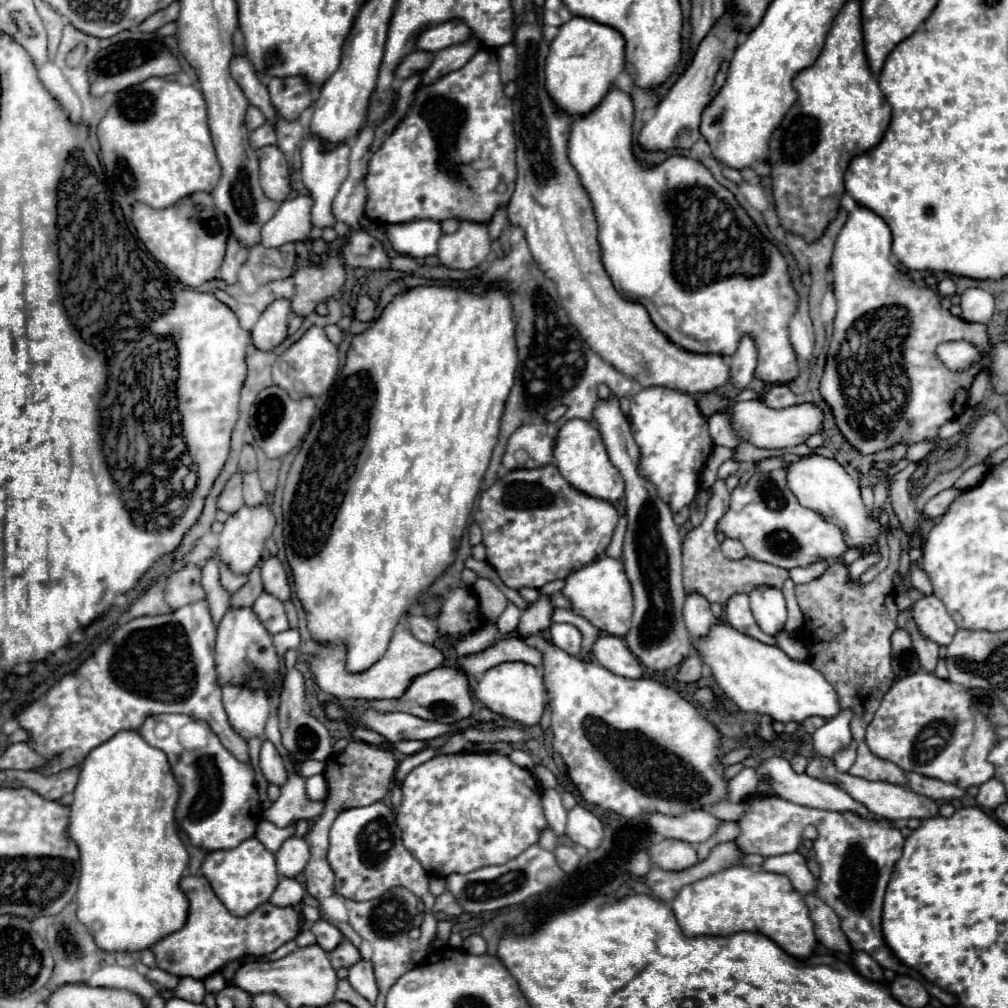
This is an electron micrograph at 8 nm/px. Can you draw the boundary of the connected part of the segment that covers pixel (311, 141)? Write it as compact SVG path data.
M308 136L304 146L302 146L302 182L308 188L308 192L312 194L314 206L312 206L312 226L318 228L332 228L336 224L336 218L332 214L332 200L340 188L340 184L346 180L348 174L348 154L350 154L350 146L342 144L334 150L324 152L320 148L318 138Z

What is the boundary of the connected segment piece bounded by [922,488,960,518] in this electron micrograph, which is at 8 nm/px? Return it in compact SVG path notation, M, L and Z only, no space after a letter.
M944 490L942 494L936 494L934 498L930 498L926 502L926 506L922 508L922 514L926 518L936 518L936 516L942 516L946 512L946 508L950 506L950 502L960 494L960 490Z

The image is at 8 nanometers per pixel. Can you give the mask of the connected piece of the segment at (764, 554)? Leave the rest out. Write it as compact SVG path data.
M782 456L762 458L742 472L738 486L730 494L730 508L718 520L716 532L744 544L746 556L780 568L808 566L818 560L836 560L846 552L842 532L822 520L812 510L800 506L786 484L788 462Z

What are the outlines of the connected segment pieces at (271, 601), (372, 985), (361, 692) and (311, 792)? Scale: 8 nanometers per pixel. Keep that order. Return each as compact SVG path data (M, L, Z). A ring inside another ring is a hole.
M264 592L254 602L252 610L258 616L258 620L262 622L262 626L270 634L278 634L278 632L288 630L288 618L286 618L286 612L284 612L284 604L278 598L274 598L272 594L266 594Z
M360 960L358 964L354 964L354 966L350 968L348 982L350 982L350 986L352 986L360 996L364 996L370 1004L376 1002L378 986L376 986L376 978L374 978L372 962L368 962L368 960Z
M398 624L386 654L376 664L372 664L372 668L368 668L366 672L360 672L360 674L346 672L346 668L344 668L346 648L342 644L330 646L330 652L326 658L314 656L308 664L316 676L318 686L324 692L332 694L334 698L346 702L346 700L400 700L416 676L426 674L434 668L440 668L442 660L444 660L444 656L436 646L428 646L428 644L420 642L418 638L412 636L412 632L404 624Z
M322 774L318 776L310 776L306 780L306 792L312 800L324 800L328 796L328 786L326 786L326 778Z

